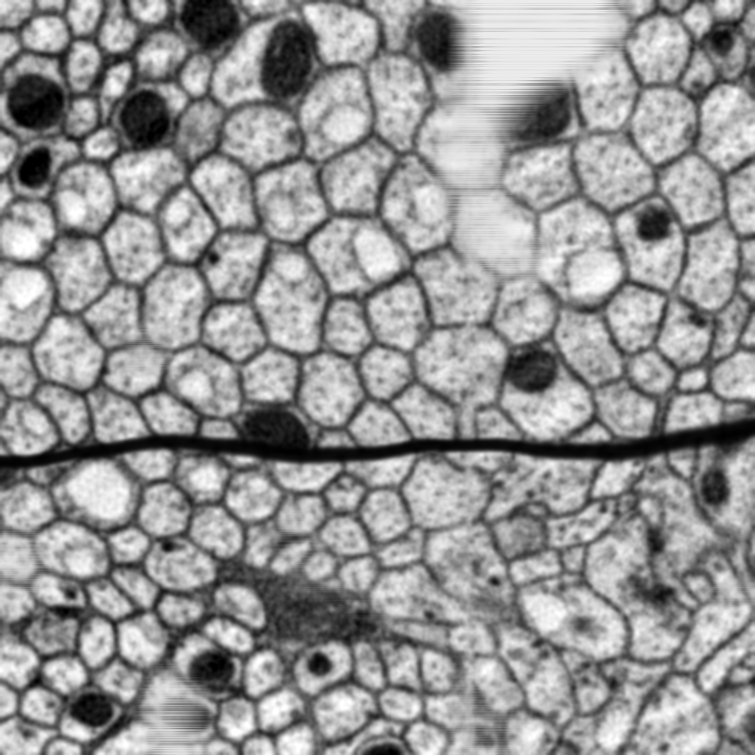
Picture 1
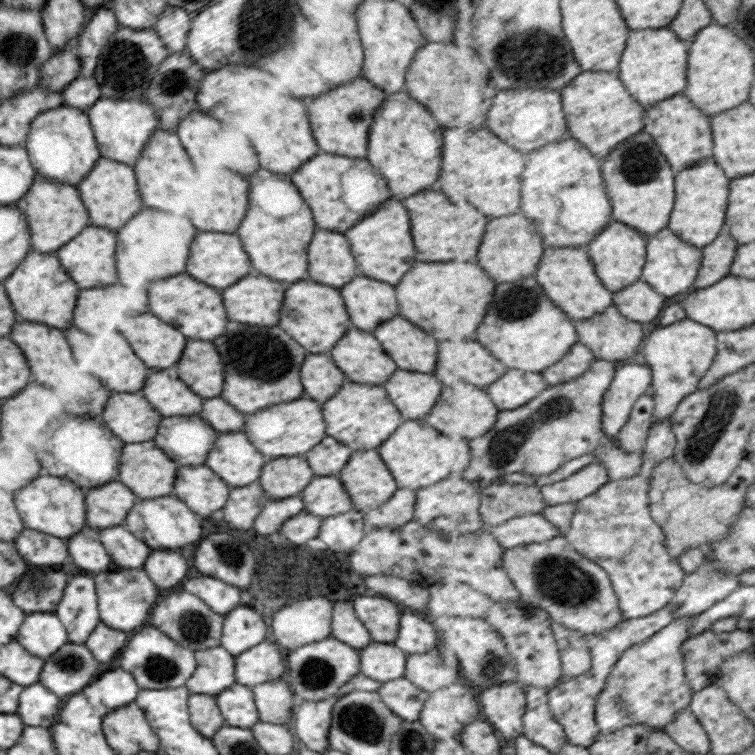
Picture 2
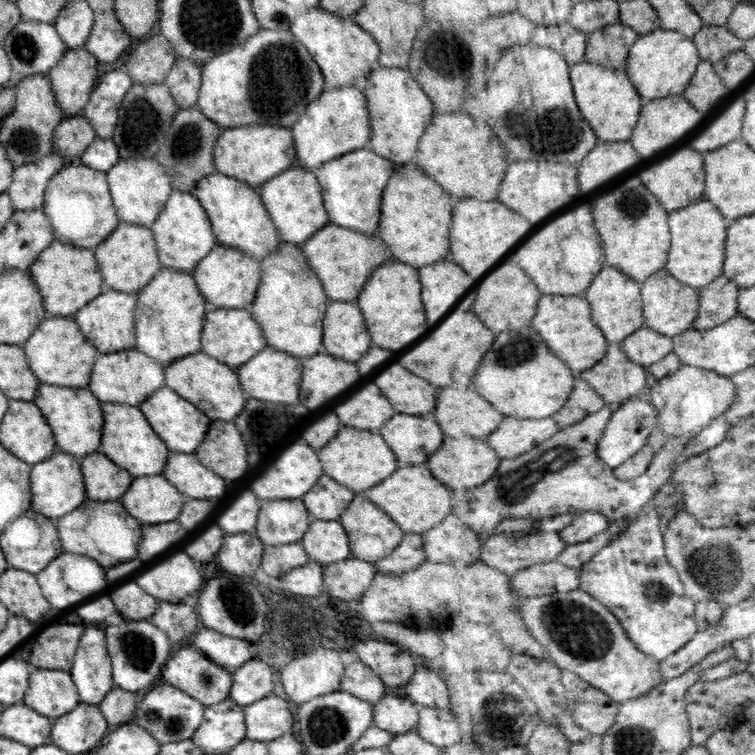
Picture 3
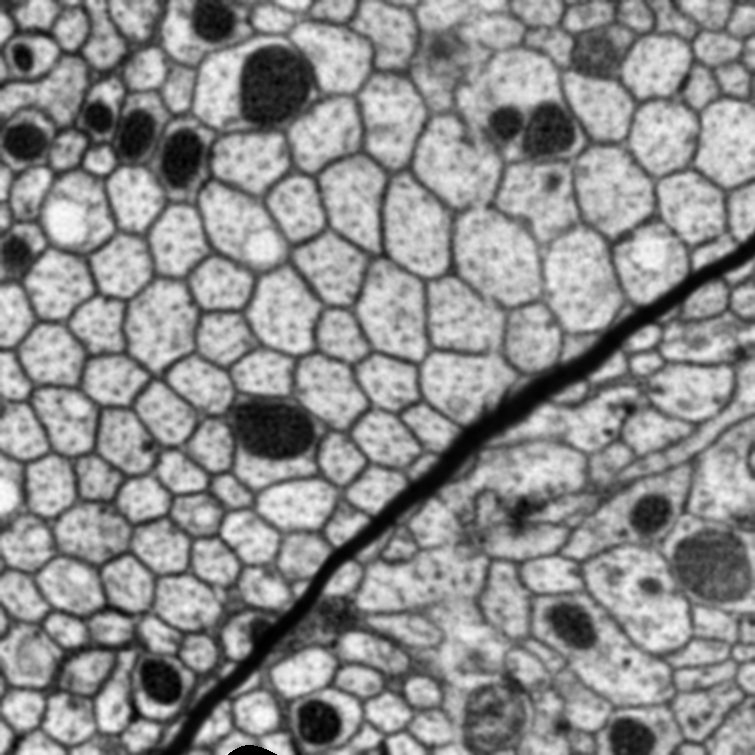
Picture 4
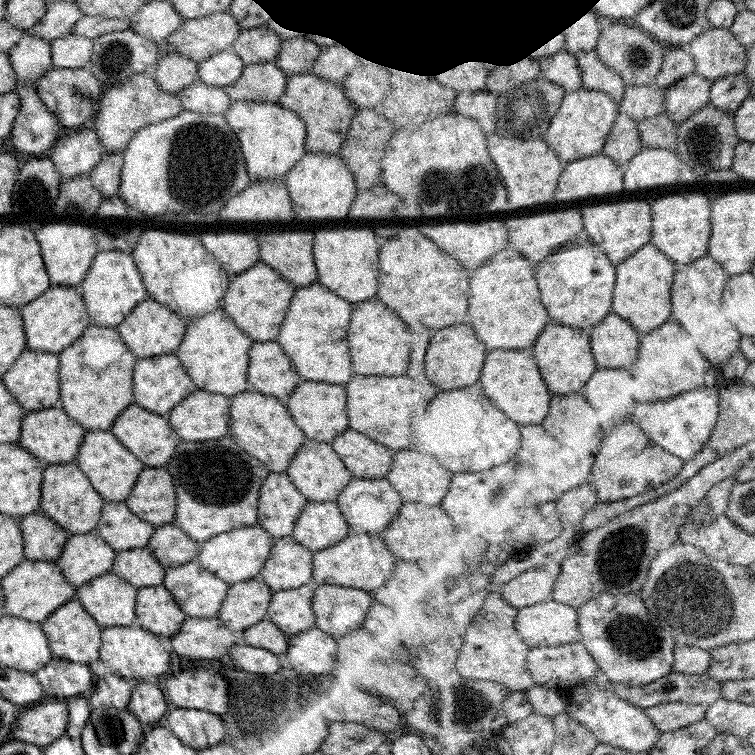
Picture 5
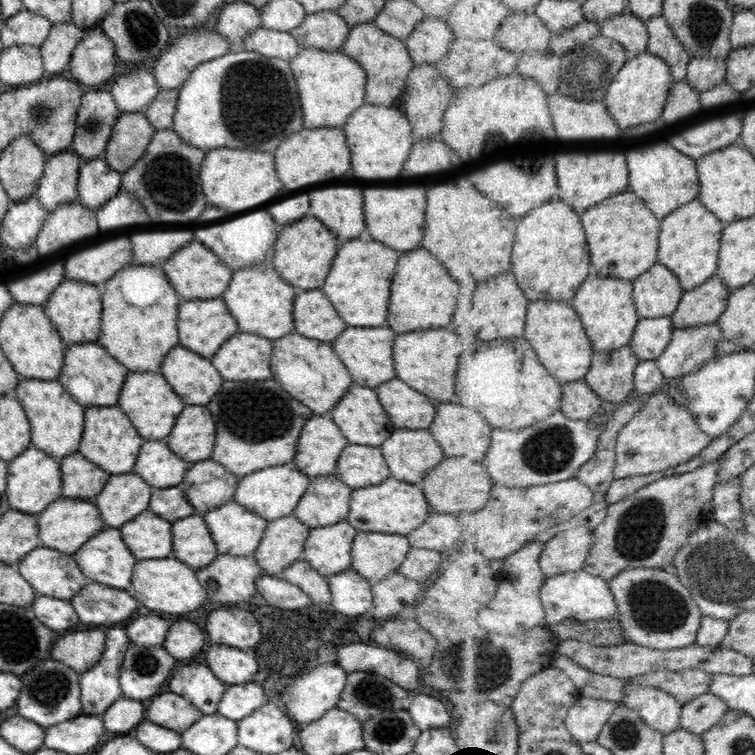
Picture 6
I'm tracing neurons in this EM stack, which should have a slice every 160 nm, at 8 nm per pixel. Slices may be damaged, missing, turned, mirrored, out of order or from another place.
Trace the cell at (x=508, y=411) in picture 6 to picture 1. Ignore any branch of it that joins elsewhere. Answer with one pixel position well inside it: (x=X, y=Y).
(x=550, y=403)

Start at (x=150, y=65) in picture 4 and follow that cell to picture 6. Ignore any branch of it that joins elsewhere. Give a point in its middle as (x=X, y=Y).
(x=132, y=93)

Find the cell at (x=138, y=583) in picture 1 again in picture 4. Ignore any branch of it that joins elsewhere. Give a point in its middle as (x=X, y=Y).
(x=154, y=635)

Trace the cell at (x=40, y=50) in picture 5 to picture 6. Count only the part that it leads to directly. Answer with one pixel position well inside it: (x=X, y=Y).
(x=91, y=2)

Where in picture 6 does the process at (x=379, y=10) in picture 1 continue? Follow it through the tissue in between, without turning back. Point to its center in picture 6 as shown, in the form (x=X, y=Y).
(x=385, y=60)

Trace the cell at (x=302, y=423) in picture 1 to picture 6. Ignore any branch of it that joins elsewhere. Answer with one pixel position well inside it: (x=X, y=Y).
(x=257, y=425)

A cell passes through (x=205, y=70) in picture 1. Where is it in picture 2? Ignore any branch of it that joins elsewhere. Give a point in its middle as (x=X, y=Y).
(x=172, y=29)

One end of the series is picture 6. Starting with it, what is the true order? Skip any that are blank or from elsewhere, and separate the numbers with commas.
6, 5, 4, 3, 2, 1

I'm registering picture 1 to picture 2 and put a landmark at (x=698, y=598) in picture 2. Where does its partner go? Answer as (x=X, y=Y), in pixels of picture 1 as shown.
(x=715, y=639)

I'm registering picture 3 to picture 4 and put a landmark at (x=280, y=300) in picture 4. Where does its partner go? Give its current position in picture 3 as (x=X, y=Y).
(x=280, y=301)

